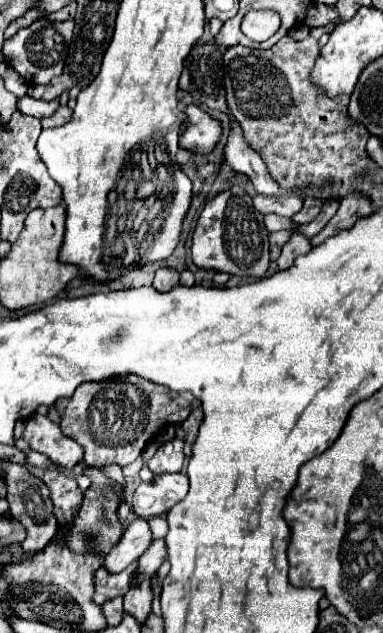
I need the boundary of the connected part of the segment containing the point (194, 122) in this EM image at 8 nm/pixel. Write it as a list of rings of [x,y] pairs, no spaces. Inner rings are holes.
[[[198,105],[186,107],[186,125],[180,133],[180,147],[192,153],[210,153],[220,137],[220,123]]]

